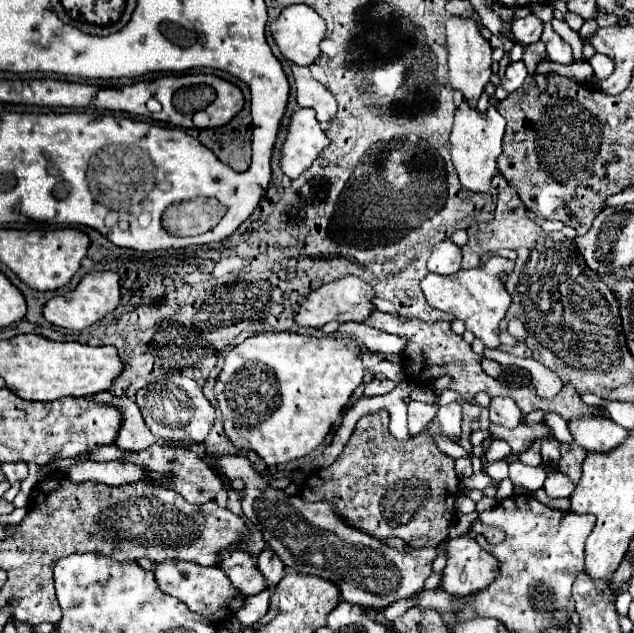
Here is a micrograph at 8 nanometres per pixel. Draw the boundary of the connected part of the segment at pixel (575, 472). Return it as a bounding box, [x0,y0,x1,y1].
[557,443,587,483]

